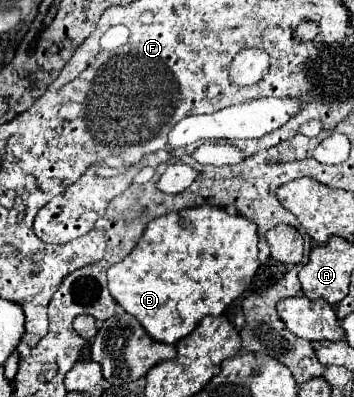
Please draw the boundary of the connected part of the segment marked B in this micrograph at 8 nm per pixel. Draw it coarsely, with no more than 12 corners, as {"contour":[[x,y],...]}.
{"contour":[[172,211],[108,269],[160,343],[220,315],[260,267],[256,225]]}

